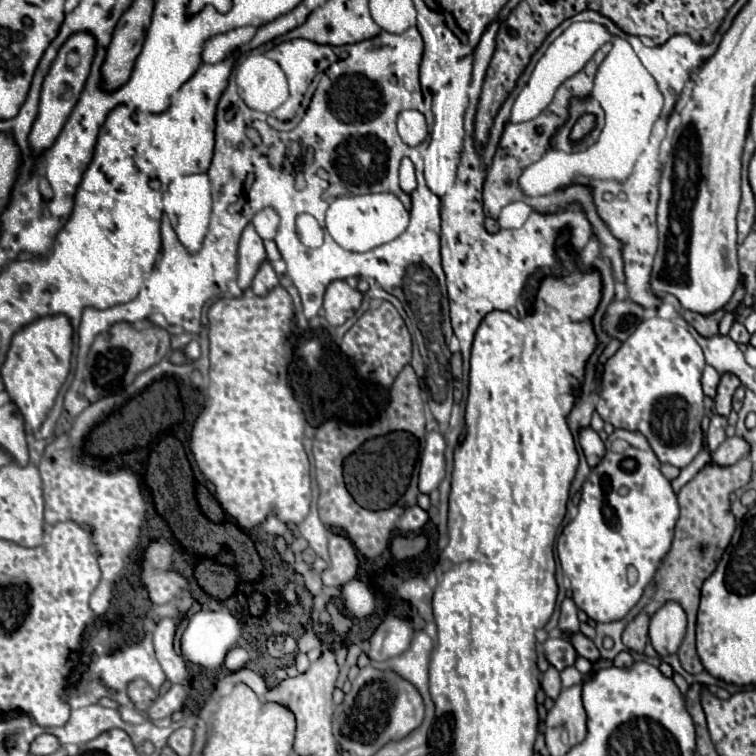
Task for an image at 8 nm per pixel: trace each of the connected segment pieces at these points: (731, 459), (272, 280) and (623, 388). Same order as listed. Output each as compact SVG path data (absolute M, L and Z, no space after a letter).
M732 436L732 438L726 438L726 442L712 454L712 462L718 466L730 466L730 464L736 464L740 458L744 458L748 450L750 446L746 444L746 440Z
M264 262L264 264L260 266L254 282L252 282L252 292L254 292L256 296L264 296L264 294L268 294L272 288L276 288L276 286L278 286L278 276L276 276L276 272L272 270L270 262Z
M662 318L644 320L638 324L638 330L634 330L634 334L622 342L618 352L606 360L596 412L602 416L604 422L610 422L614 428L644 434L660 462L668 462L676 468L686 468L702 450L706 438L702 430L704 394L700 384L704 366L706 360L702 348L692 338L686 326L678 326Z

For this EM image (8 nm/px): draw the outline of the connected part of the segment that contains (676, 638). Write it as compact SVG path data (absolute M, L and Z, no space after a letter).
M666 602L650 622L650 640L660 656L674 654L686 634L686 612L678 602Z

